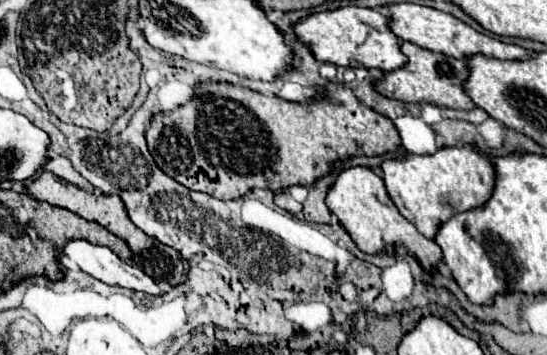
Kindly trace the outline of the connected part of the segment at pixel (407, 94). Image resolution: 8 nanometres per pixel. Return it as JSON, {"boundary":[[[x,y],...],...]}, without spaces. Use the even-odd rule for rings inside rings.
{"boundary":[[[403,42],[401,50],[409,58],[405,68],[399,68],[397,72],[383,74],[381,80],[375,80],[377,90],[393,100],[401,100],[407,104],[435,104],[435,106],[445,106],[445,108],[455,108],[455,110],[473,110],[475,102],[469,98],[465,92],[463,84],[469,78],[469,64],[465,60],[449,58],[435,54],[431,50],[425,50],[421,46]]]}

